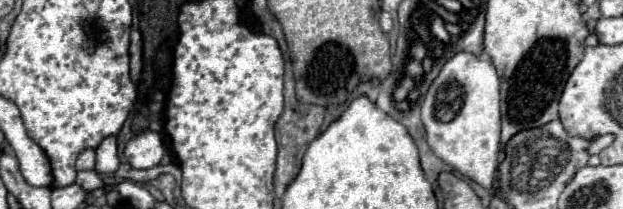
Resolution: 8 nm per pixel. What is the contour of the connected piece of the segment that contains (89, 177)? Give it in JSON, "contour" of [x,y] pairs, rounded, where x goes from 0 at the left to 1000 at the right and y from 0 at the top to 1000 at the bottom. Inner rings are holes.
{"contour":[[[128,818],[125,847],[122,847],[122,876],[125,876],[138,923],[148,923],[151,904],[167,895],[167,866],[157,847],[154,818]]]}

